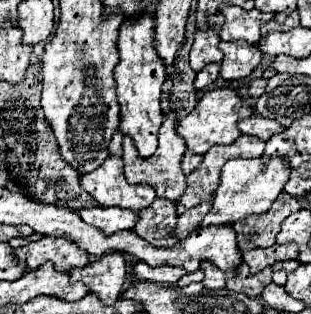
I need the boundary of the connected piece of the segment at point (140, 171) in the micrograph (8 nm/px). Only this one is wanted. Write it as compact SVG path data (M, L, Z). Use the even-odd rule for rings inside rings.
M170 65L170 73L162 85L162 107L164 107L164 121L162 121L162 129L160 129L160 135L158 135L158 149L152 157L138 157L138 149L134 149L134 141L130 141L130 137L124 137L124 175L128 179L128 183L148 183L156 189L156 195L158 197L164 197L164 199L170 199L170 201L178 201L180 195L184 193L186 189L186 177L180 169L180 161L182 161L182 155L186 151L186 143L184 139L178 135L176 131L176 123L178 123L178 113L176 113L176 99L172 99L172 87L176 87L180 83L180 73L178 73L178 65Z

